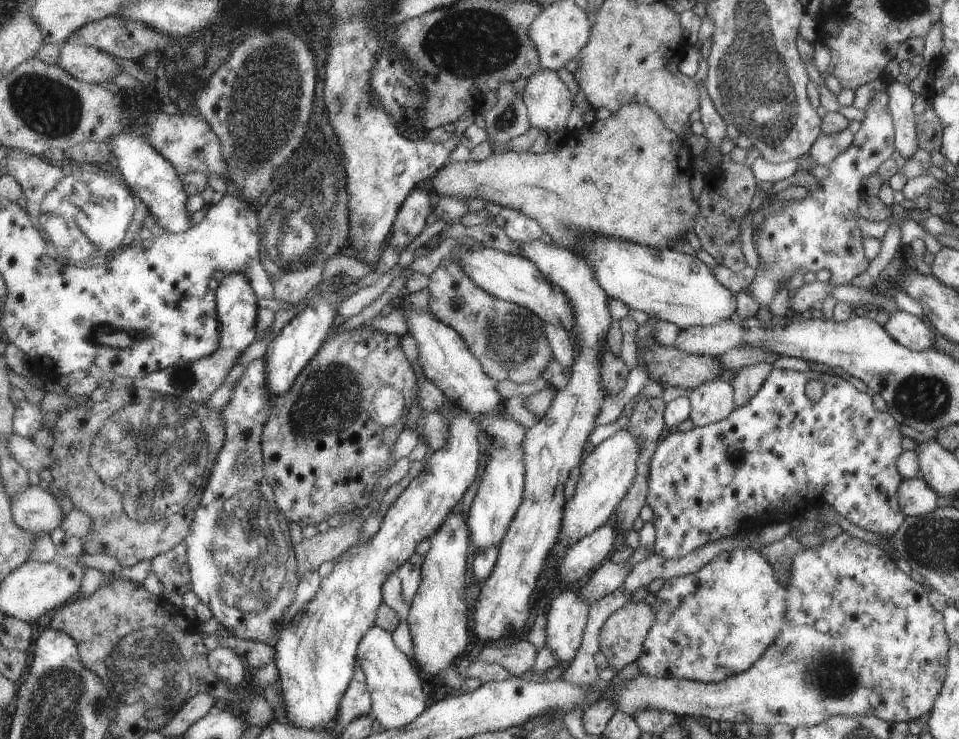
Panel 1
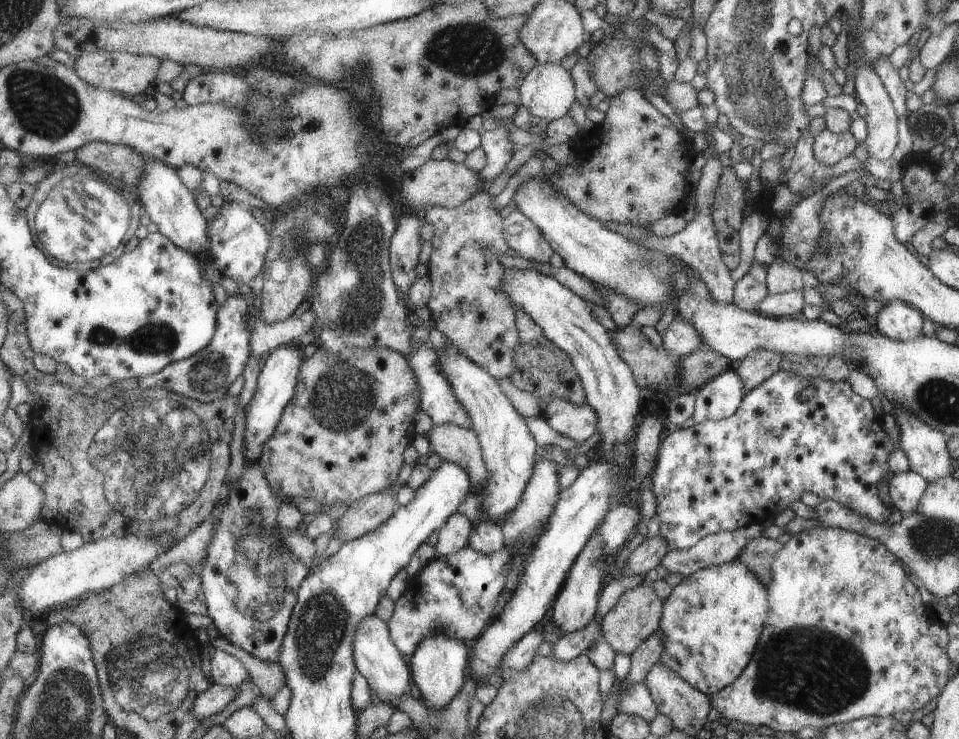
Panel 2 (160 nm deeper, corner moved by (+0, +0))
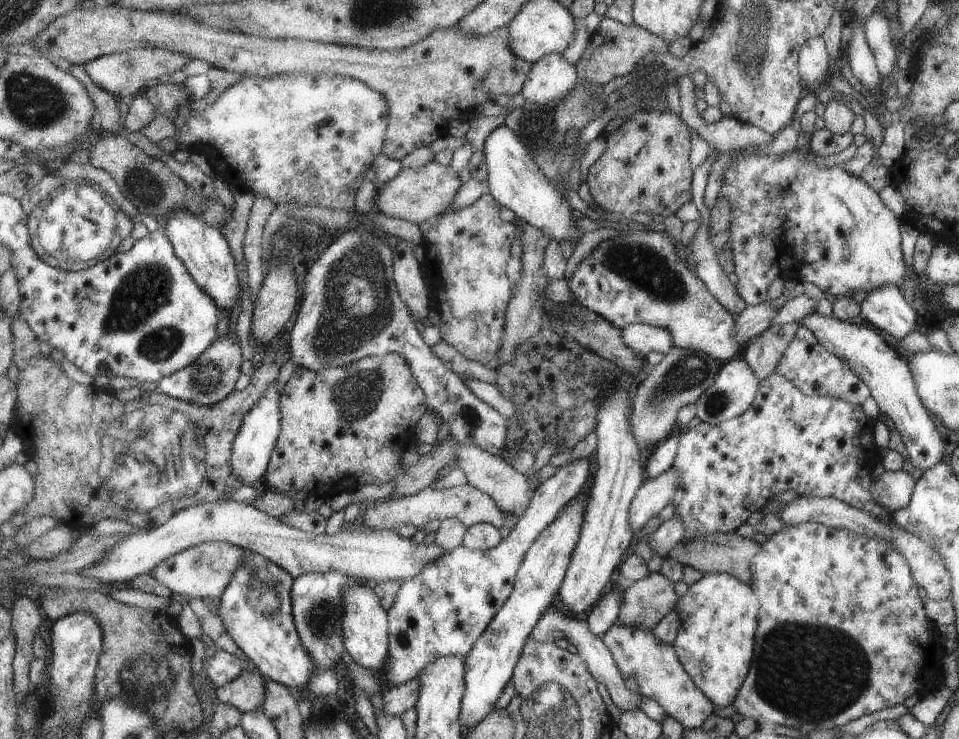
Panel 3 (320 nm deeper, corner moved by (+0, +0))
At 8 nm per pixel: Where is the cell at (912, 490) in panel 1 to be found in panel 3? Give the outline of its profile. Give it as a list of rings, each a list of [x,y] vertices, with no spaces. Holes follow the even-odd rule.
[[[900,469],[899,471],[885,471],[873,481],[869,489],[874,500],[893,514],[909,504],[916,484],[917,481],[910,473]]]

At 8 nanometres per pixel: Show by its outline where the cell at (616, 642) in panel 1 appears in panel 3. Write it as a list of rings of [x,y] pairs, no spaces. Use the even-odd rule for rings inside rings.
[[[660,571],[649,572],[635,583],[626,583],[618,623],[652,631],[675,608],[679,598],[672,580]]]

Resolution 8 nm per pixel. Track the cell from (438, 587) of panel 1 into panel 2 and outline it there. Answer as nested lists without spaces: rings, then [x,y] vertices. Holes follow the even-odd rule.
[[[436,632],[418,644],[410,662],[413,666],[414,682],[418,684],[424,704],[432,711],[442,710],[442,706],[446,706],[466,682],[464,670],[468,666],[468,648],[464,640],[448,638],[444,632]]]

